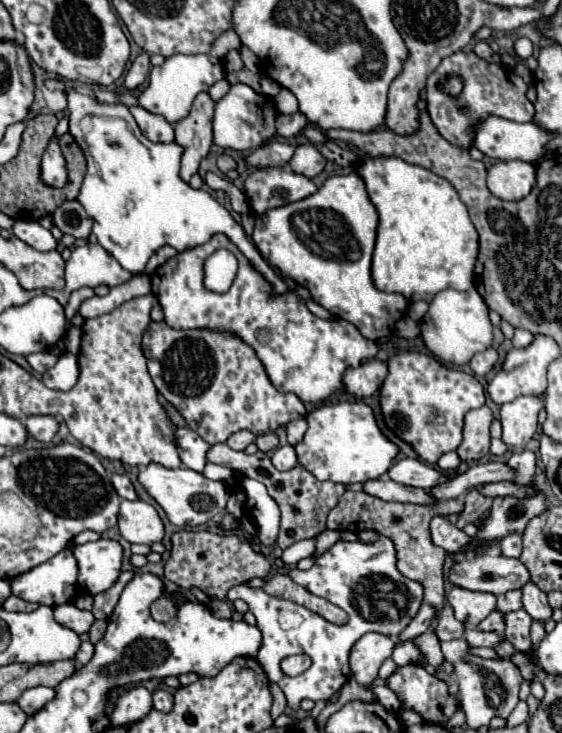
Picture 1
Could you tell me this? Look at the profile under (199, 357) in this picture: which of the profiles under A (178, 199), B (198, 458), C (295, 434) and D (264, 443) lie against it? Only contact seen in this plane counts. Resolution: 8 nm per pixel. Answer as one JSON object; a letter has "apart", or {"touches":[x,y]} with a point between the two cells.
{"A":"apart","B":{"touches":[199,435]},"C":{"touches":[294,420]},"D":{"touches":[265,432]}}

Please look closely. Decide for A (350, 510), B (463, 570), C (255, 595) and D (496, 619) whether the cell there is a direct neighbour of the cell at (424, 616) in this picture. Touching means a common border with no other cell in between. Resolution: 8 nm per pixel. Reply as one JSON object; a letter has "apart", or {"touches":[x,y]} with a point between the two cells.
{"A":{"touches":[433,610]},"B":"apart","C":{"touches":[410,620]},"D":"apart"}

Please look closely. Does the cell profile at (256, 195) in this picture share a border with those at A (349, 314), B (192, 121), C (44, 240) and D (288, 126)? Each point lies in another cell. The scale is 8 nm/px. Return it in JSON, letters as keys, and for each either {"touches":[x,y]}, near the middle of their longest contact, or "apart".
{"A":{"touches":[287,203]},"B":"apart","C":"apart","D":"apart"}

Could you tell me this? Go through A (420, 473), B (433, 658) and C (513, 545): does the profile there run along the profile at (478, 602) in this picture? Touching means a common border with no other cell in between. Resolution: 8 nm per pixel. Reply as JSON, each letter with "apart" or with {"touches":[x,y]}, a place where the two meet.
{"A":"apart","B":"apart","C":"apart"}

